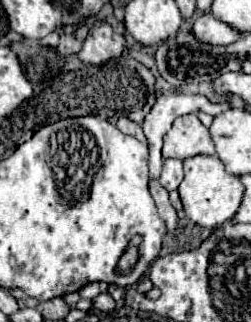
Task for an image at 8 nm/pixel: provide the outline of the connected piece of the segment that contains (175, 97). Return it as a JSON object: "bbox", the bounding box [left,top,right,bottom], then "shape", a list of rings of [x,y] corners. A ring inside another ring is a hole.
{"bbox":[142,92,230,180],"shape":[[[170,92],[170,94],[162,94],[156,98],[152,110],[146,114],[142,128],[144,134],[148,138],[148,151],[149,151],[149,176],[154,180],[160,178],[160,170],[164,164],[162,158],[162,138],[164,134],[170,130],[172,122],[178,116],[202,110],[206,114],[216,116],[218,112],[230,108],[226,102],[218,102],[212,104],[210,100],[206,100],[200,94],[180,94],[180,92]]]}

